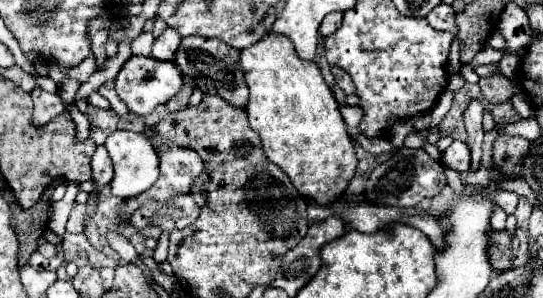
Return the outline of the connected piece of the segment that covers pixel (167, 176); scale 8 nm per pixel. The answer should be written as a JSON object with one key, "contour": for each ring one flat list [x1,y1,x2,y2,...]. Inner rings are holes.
{"contour":[[163,144,161,148,161,176,159,180,141,196,125,200,121,206,121,216,127,222,129,214,133,214,147,200,167,202,179,194,187,194,191,182,203,172,203,162,197,152,189,148]]}

